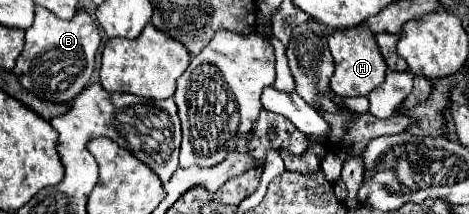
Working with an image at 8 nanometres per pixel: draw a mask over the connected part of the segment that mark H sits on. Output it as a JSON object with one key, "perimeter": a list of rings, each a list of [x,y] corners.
{"perimeter":[[[366,24],[332,32],[328,36],[328,46],[330,46],[334,64],[336,64],[336,70],[330,78],[330,88],[334,94],[338,94],[338,96],[368,96],[386,78],[384,58],[380,56],[374,34]]]}

